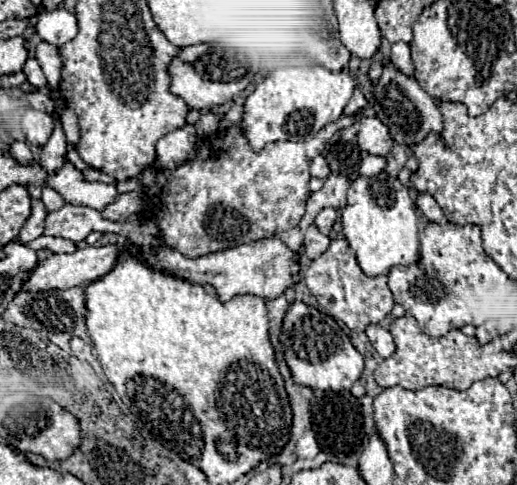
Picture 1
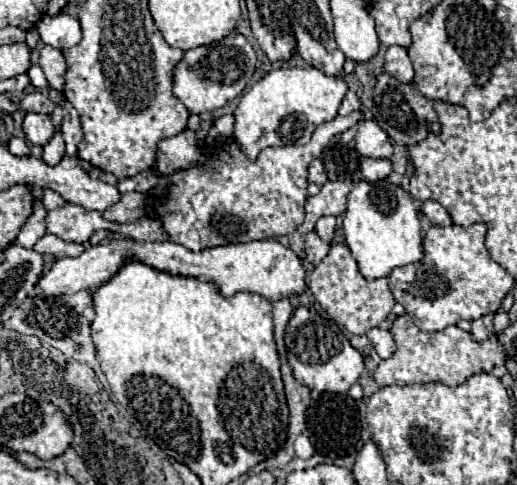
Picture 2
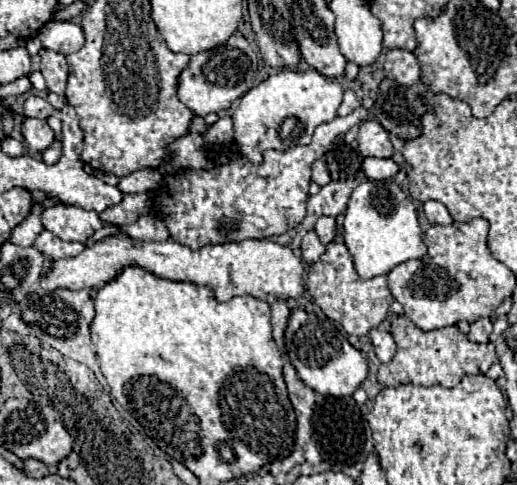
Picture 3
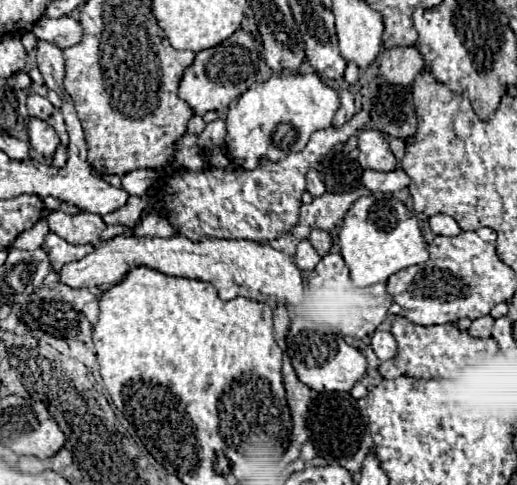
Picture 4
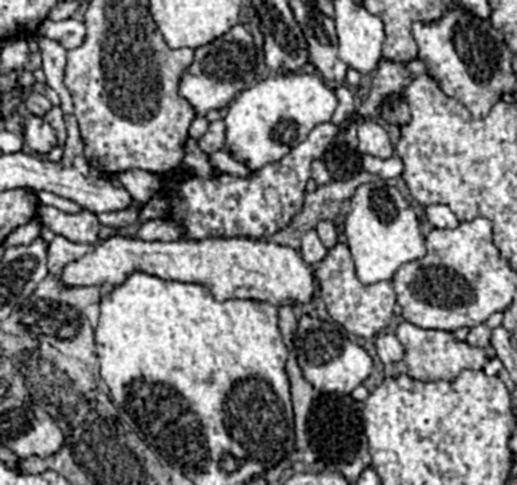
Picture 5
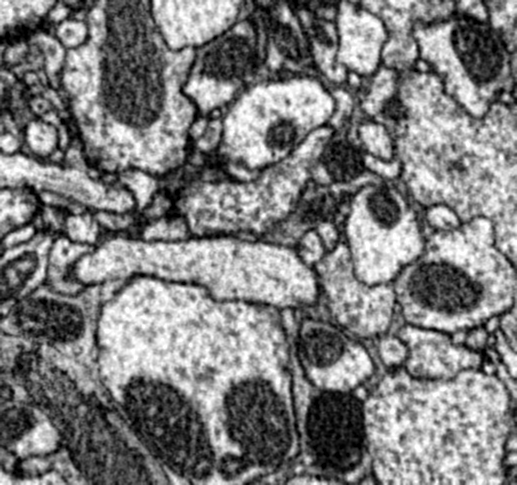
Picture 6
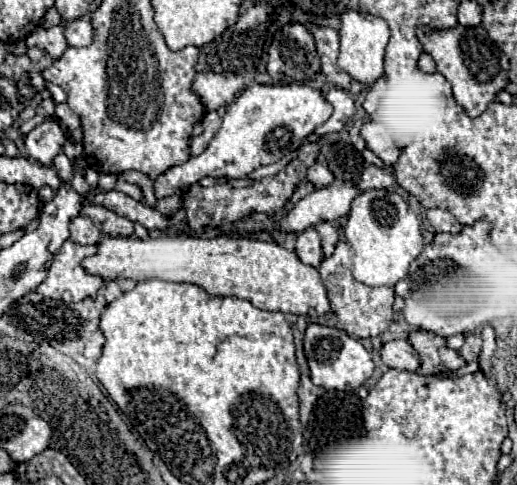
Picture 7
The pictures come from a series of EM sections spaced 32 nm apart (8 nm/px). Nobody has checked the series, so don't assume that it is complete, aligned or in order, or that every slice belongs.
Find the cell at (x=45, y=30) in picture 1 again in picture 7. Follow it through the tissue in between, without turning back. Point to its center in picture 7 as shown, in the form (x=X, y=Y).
(x=80, y=33)

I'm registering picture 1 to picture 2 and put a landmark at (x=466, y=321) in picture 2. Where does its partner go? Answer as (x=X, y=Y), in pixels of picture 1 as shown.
(x=469, y=327)

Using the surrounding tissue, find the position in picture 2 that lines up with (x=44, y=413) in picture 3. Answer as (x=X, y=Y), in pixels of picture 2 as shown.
(x=40, y=408)

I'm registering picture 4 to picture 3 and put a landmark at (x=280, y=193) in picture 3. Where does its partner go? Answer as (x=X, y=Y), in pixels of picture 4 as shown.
(x=272, y=199)

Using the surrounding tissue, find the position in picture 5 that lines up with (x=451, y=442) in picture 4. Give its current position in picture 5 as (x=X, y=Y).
(x=448, y=444)

